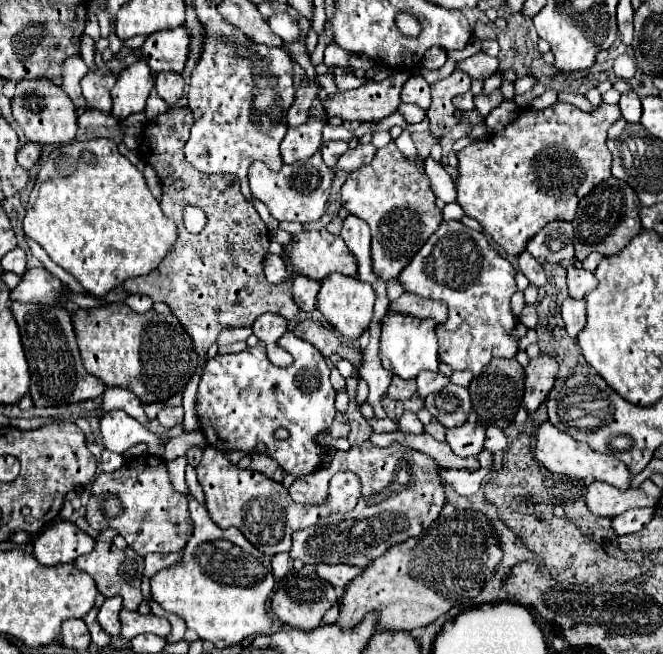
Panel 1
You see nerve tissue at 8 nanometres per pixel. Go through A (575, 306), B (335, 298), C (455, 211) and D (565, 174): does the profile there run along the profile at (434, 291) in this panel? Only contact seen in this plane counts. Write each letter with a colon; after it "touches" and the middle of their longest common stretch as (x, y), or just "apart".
A: apart
B: apart
C: touches (451, 220)
D: touches (490, 239)

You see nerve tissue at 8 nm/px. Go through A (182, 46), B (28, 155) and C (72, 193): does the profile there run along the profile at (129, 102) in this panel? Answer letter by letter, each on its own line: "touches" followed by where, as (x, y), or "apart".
A: touches (147, 64)
B: apart
C: apart

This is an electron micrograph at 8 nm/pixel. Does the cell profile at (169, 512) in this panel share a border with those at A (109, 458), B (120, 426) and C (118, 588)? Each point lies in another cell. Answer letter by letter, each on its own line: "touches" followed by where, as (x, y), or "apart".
A: touches (114, 470)
B: touches (155, 455)
C: touches (135, 552)

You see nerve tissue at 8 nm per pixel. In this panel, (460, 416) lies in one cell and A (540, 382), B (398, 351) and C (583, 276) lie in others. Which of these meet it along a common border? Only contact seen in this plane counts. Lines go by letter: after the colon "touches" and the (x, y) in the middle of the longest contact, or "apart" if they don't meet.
A: apart
B: apart
C: apart

